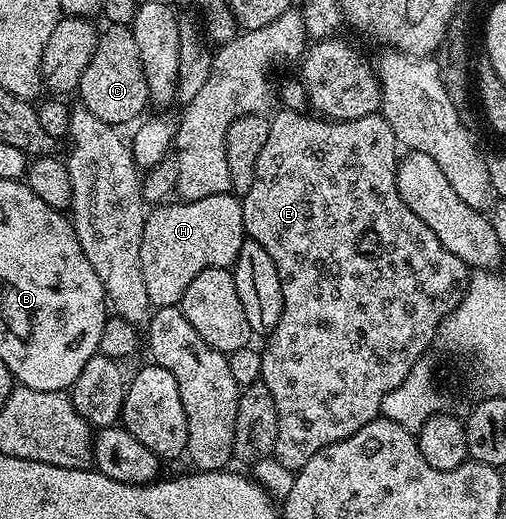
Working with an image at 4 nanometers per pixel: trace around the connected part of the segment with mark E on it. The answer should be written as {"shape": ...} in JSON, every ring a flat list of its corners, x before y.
{"shape":[[280,109,276,116,271,116,270,134,266,136,266,145,262,145,262,153,258,153,254,181,248,192,242,196,244,234,262,245,262,249,266,249,270,257,274,257,274,265,278,269,282,285,282,313,278,317,278,325,267,336,268,344,260,351,260,382,266,385,266,389,270,389,270,397,274,397,274,409,278,409,278,441,274,452,276,462,291,469,304,467,306,461,314,457,314,453,358,433,358,429,377,419,382,397,398,389,398,385,406,381,414,365,421,362,423,355,420,354,431,345,432,338,437,338,440,324,459,305,470,278,468,264,442,245,434,229,430,229,430,225,426,225,426,221,422,221,422,217,418,217,418,213,414,213,398,193,398,144,394,129,390,129,383,115,377,113,357,119,333,121,327,117,308,114,304,111]]}

